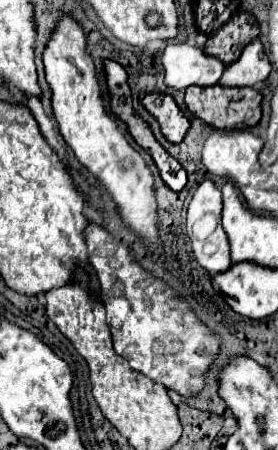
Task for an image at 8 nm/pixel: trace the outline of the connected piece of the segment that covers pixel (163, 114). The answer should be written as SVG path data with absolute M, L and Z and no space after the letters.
M145 95L143 97L143 107L159 121L161 131L167 137L167 141L179 143L189 129L187 117L183 115L183 111L177 107L173 97L169 97L169 95L163 95L163 105L161 107L155 107L153 101L155 101L153 95Z

